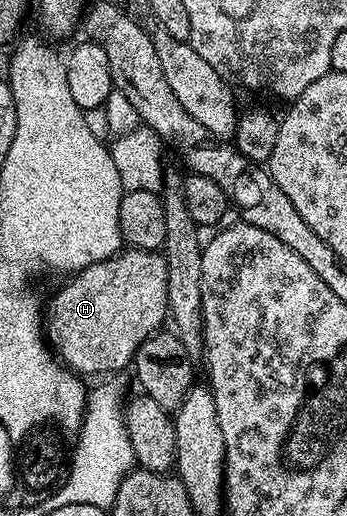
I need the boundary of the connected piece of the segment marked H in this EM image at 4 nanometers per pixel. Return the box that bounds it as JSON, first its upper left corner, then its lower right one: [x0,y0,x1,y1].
[45,247,168,377]

